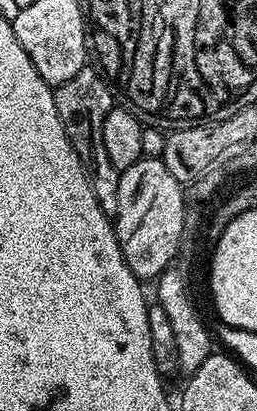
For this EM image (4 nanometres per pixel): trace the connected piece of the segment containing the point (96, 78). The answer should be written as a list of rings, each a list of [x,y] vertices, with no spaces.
[[[83,69],[71,76],[71,80],[56,87],[53,99],[59,112],[59,120],[63,124],[63,132],[67,132],[79,160],[89,173],[89,181],[93,183],[95,200],[99,200],[99,208],[103,208],[105,214],[113,216],[118,205],[120,176],[107,157],[107,148],[103,148],[103,120],[107,120],[107,112],[115,105],[115,95],[104,77],[96,69],[92,69]]]

